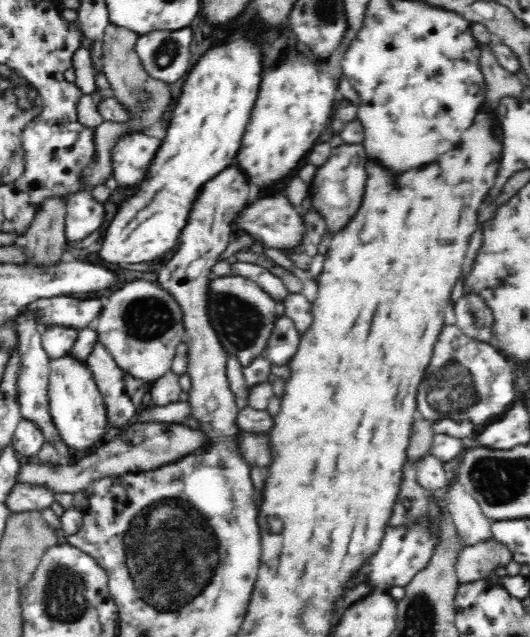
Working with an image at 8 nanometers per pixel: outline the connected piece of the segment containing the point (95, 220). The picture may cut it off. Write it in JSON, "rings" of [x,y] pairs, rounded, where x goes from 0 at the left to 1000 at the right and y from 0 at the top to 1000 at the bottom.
{"rings":[[[168,298],[134,306],[123,323],[123,367],[134,378],[164,372],[187,359],[198,345],[194,319],[183,316]]]}

